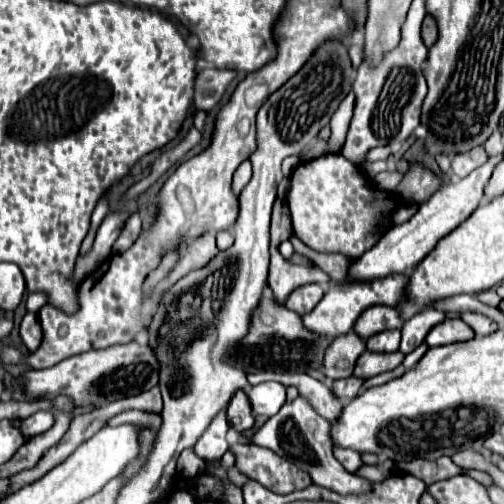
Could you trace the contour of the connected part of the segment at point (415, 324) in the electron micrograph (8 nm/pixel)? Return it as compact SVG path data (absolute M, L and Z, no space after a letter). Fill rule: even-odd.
M428 308L426 312L420 312L418 316L410 318L410 320L402 326L402 344L400 344L400 350L402 350L404 354L410 354L412 350L416 350L416 348L424 342L426 334L428 334L436 324L440 324L444 318L446 318L446 314L440 312L440 310L436 310L436 308Z

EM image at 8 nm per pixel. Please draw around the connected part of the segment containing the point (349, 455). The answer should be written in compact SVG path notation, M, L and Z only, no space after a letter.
M334 448L334 456L336 460L348 470L348 472L358 472L364 464L362 464L362 458L358 456L358 452L354 450L348 450L348 448Z

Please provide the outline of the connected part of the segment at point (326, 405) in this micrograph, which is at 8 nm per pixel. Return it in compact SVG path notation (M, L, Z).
M252 372L248 374L248 382L252 386L266 382L266 380L276 380L276 382L282 382L284 386L294 384L298 392L310 400L316 412L328 418L330 422L334 422L340 416L340 410L342 410L340 398L336 398L326 384L310 378L308 374L302 374L302 372Z

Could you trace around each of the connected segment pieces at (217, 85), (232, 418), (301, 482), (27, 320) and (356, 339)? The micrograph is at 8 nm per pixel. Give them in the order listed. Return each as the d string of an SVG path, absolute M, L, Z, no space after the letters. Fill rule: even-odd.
M212 66L202 68L196 80L196 108L206 112L212 110L236 76L238 74L232 70L218 70Z
M238 390L230 404L228 404L228 422L232 428L236 428L238 432L246 432L254 426L254 414L252 414L252 408L250 408L250 400L246 396L244 390Z
M234 444L230 446L230 450L236 454L236 468L272 490L274 494L290 494L294 490L304 490L312 484L306 472L294 468L294 464L282 460L282 456L270 452L268 448L260 448L254 444Z
M26 314L22 318L22 324L20 324L20 336L22 336L22 342L24 346L32 352L38 348L38 342L42 340L42 328L40 328L40 322L38 322L38 316L36 314Z
M348 332L346 336L334 338L324 354L324 362L322 362L324 376L330 380L352 376L354 362L358 360L358 356L364 350L366 350L364 340L354 332Z

